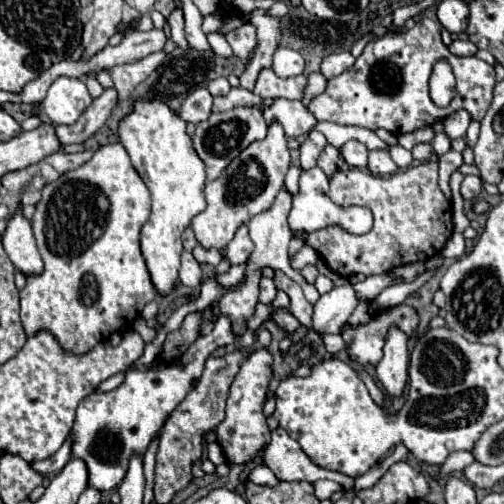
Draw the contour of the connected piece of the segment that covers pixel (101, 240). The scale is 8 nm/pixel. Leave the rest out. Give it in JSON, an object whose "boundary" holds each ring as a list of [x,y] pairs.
{"boundary":[[[118,142],[100,146],[90,162],[46,184],[32,218],[32,230],[44,260],[44,274],[28,278],[26,288],[20,292],[20,318],[26,334],[32,336],[38,330],[48,330],[66,350],[84,354],[110,338],[110,334],[130,328],[140,318],[144,306],[158,298],[140,252],[140,230],[148,216],[150,192],[130,164],[126,148]]]}

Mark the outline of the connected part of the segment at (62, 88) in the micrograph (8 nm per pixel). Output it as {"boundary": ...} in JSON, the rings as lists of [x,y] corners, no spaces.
{"boundary":[[[58,78],[48,90],[42,110],[54,124],[74,124],[90,104],[92,96],[80,78]]]}

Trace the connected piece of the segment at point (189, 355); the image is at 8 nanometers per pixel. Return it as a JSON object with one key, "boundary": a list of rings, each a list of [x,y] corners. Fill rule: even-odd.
{"boundary":[[[220,316],[214,330],[206,336],[200,336],[188,346],[182,356],[182,366],[168,364],[166,370],[130,370],[124,382],[106,392],[86,396],[76,412],[72,438],[74,438],[74,458],[82,458],[88,466],[90,486],[98,490],[116,488],[128,470],[128,460],[134,450],[144,454],[152,438],[164,426],[168,414],[182,402],[182,398],[192,390],[192,382],[202,376],[206,358],[218,348],[234,344],[236,338],[230,334],[230,320]]]}

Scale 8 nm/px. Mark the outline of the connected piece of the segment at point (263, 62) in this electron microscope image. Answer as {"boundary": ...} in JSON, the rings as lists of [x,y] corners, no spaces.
{"boundary":[[[254,10],[250,14],[250,22],[256,28],[256,38],[258,38],[258,48],[254,52],[252,62],[246,66],[246,70],[240,76],[240,86],[246,90],[254,90],[258,72],[262,68],[272,66],[272,56],[278,50],[282,32],[280,32],[280,20],[276,16],[270,16],[266,10]]]}

